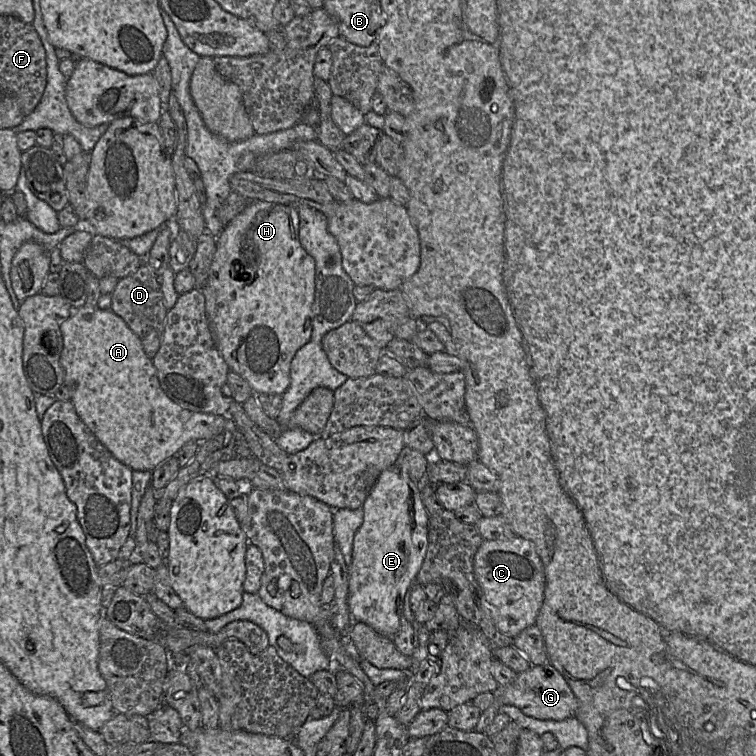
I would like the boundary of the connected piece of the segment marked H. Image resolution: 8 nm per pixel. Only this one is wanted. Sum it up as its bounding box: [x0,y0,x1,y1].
[201,201,315,395]

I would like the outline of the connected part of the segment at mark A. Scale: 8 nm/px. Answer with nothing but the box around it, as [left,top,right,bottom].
[60,304,228,472]

